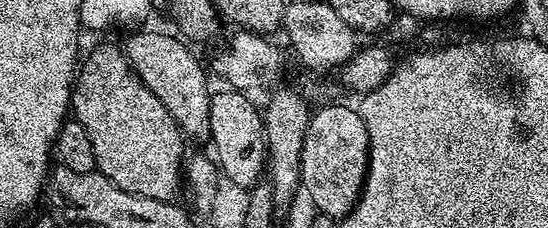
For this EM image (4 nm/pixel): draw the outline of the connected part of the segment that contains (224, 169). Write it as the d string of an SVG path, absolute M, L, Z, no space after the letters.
M236 89L214 90L210 97L210 135L212 154L224 178L248 189L256 186L267 171L265 158L265 121L250 96Z

